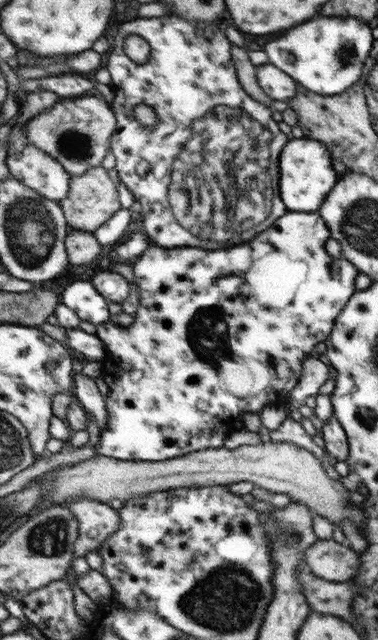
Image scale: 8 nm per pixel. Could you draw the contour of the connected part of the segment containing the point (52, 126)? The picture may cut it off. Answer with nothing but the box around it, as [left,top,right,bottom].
[25,94,118,176]

